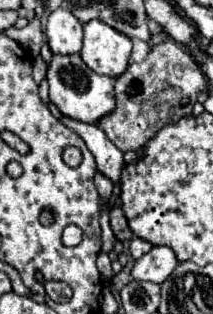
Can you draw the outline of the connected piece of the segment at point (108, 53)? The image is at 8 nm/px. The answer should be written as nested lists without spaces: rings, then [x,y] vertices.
[[[91,20],[85,26],[81,58],[97,74],[117,78],[129,66],[131,40],[105,22]]]

